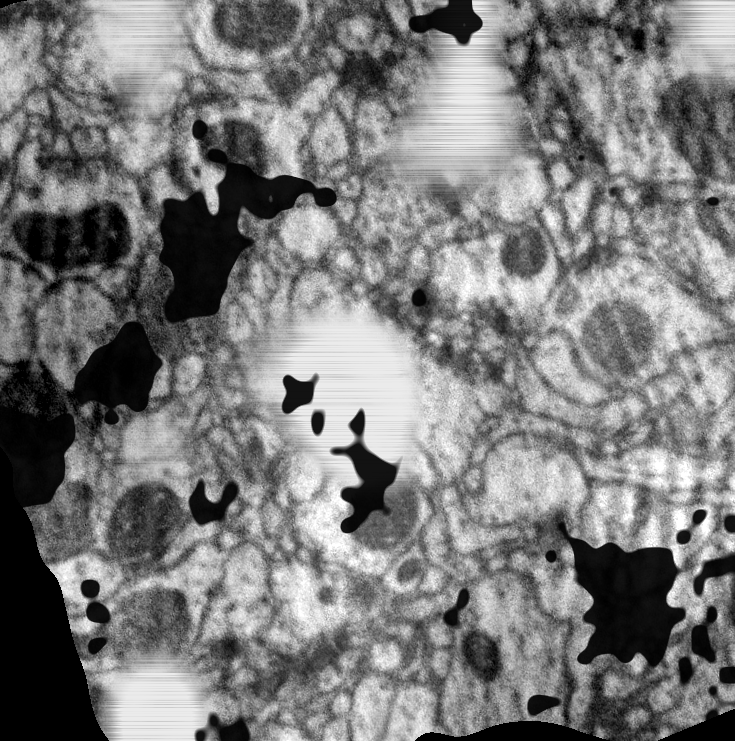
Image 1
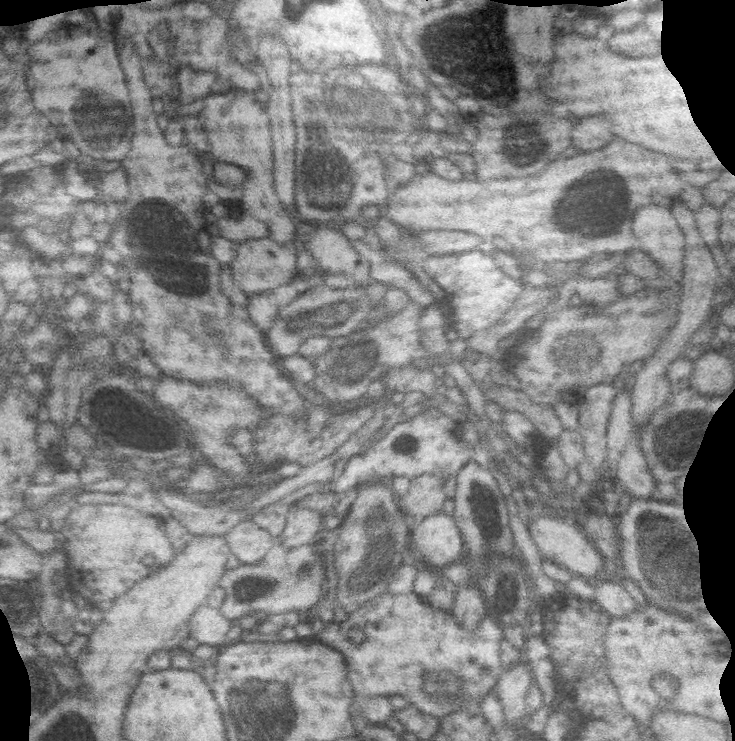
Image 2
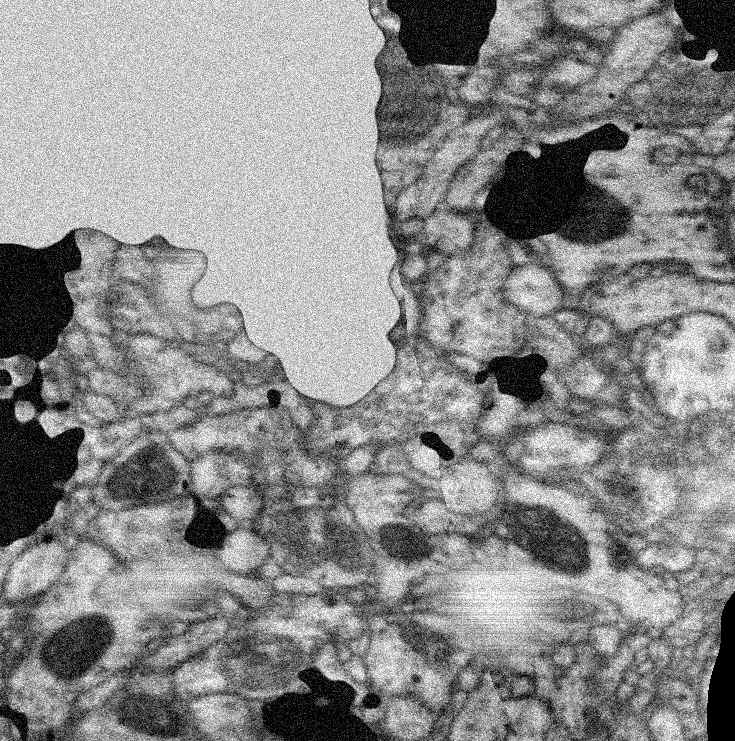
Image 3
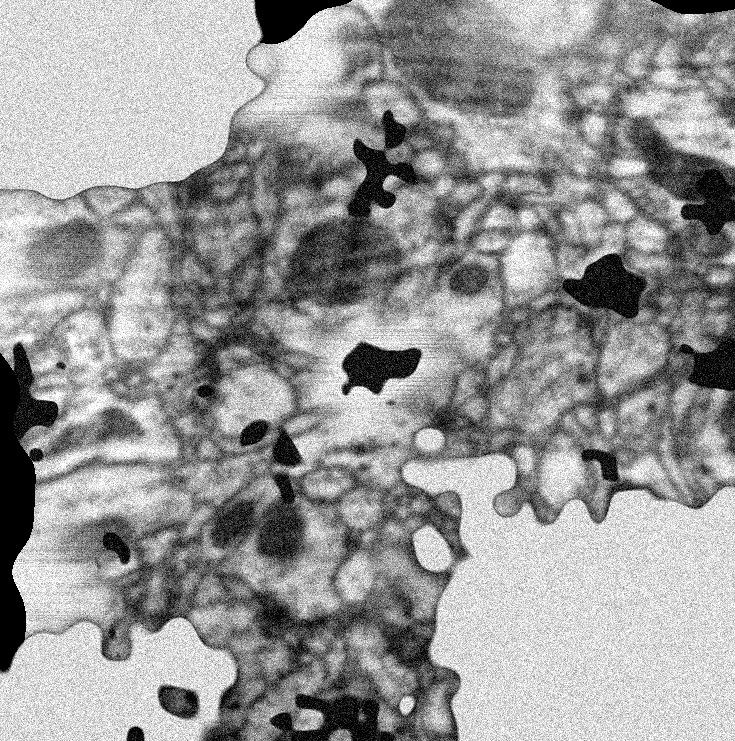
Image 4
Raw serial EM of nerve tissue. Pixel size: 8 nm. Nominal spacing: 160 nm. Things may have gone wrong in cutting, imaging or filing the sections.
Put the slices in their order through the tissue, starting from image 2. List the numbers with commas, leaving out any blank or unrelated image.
2, 3, 4, 1

